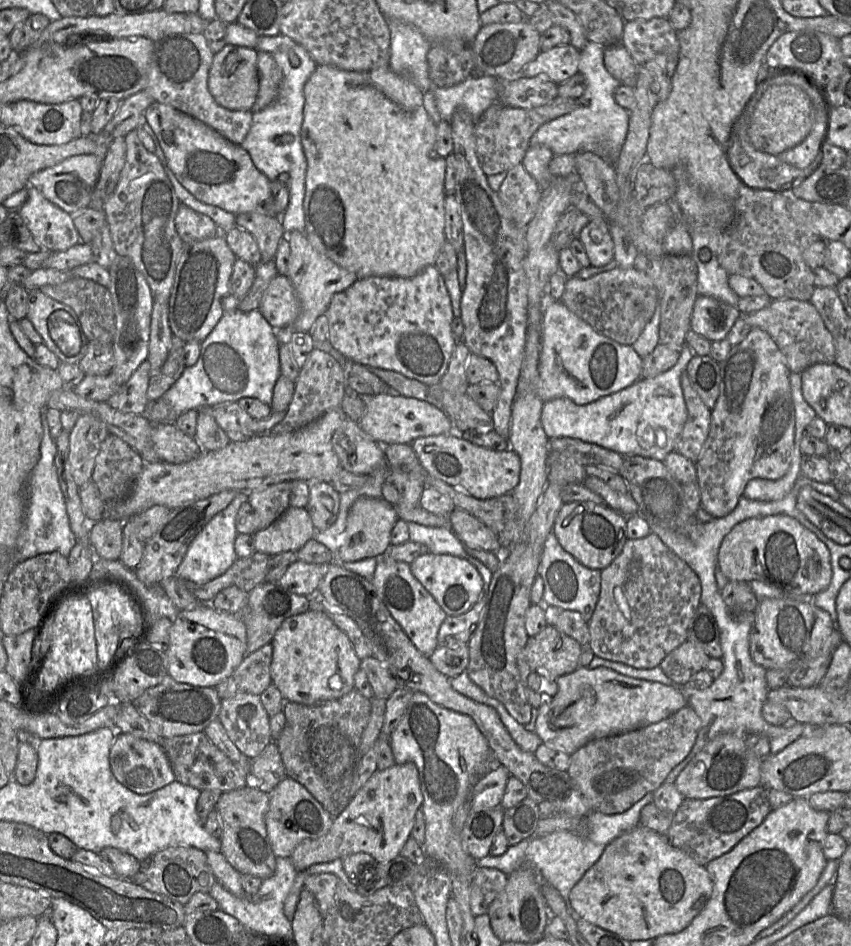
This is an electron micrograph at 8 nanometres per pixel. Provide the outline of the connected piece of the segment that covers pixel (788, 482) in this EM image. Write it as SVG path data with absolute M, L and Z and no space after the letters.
M793 449L791 465L782 478L777 480L753 478L746 484L743 495L748 499L758 501L778 501L783 499L801 476L801 465L798 465L798 461L797 458L794 459Z

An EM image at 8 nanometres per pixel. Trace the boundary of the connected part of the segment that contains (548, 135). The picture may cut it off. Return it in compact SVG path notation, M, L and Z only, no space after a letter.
M588 41L580 52L579 72L585 77L587 86L583 95L577 99L578 107L567 115L543 124L531 137L530 146L546 146L554 156L588 151L603 163L613 165L595 152L602 143L611 143L611 155L617 156L620 153L628 132L629 113L614 99L614 92L621 84L604 66L604 49Z

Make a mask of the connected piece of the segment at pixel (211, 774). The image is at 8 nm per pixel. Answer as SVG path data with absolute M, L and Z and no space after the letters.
M203 731L179 735L170 738L161 738L160 745L164 749L175 779L182 784L195 787L199 790L230 791L245 787L251 783L248 776L218 748Z

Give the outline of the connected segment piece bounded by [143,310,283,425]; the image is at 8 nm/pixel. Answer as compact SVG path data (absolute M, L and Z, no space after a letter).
M259 310L251 311L248 313L241 311L234 312L225 312L218 324L215 326L213 331L209 334L209 336L201 343L201 351L200 356L196 364L191 367L186 367L183 374L178 378L175 384L166 392L162 397L160 397L156 401L149 402L149 405L143 414L152 425L156 424L169 424L169 423L160 423L158 419L172 418L176 419L184 412L189 410L199 410L201 408L211 408L217 404L223 402L237 402L241 398L249 397L260 400L261 402L270 405L272 403L273 397L273 388L277 379L281 376L280 371L280 362L279 362L279 346L282 341L283 333L275 330L264 318L262 313Z

